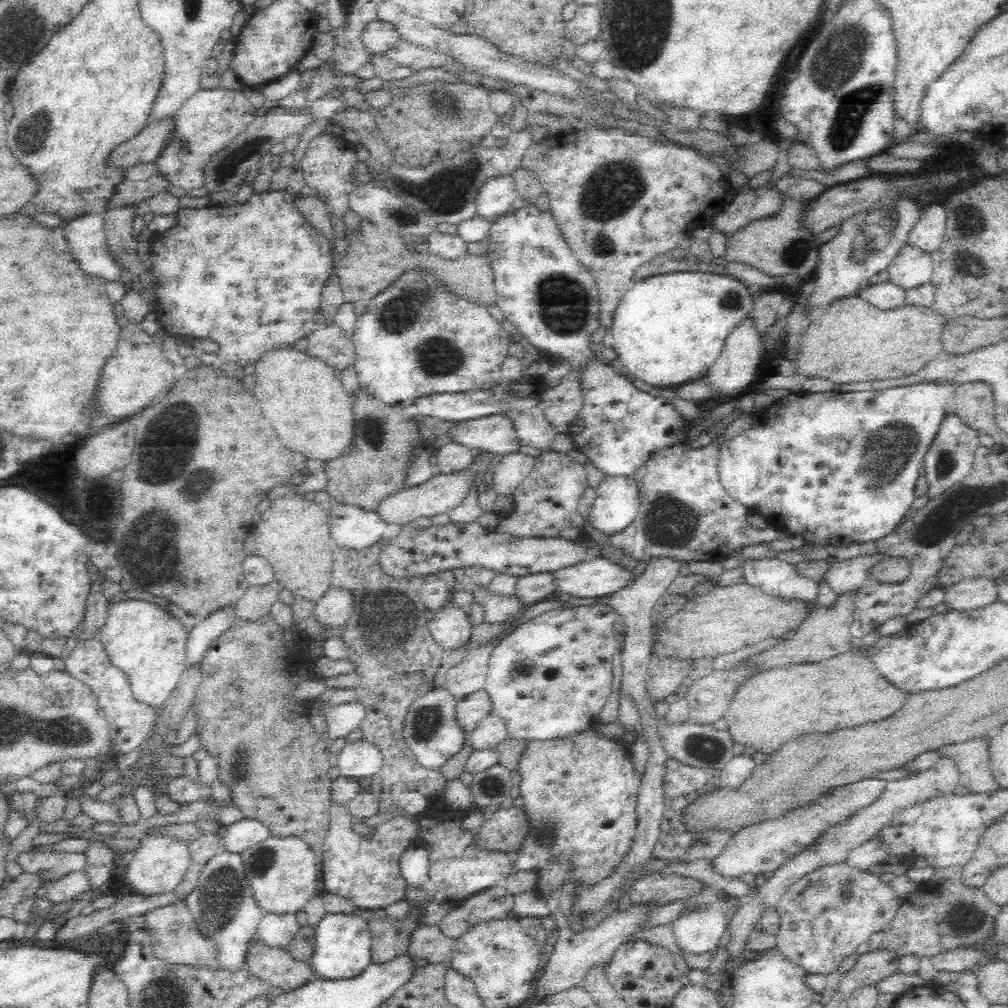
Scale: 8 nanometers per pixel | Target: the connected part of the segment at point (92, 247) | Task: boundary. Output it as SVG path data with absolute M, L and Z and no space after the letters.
M85 214L68 222L64 230L68 246L78 260L78 266L95 277L120 281L122 264L108 246L103 215Z

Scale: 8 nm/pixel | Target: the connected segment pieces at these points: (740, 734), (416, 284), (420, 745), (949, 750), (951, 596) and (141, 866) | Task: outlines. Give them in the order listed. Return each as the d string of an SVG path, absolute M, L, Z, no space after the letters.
M849 651L822 662L766 670L748 678L737 687L722 720L727 725L724 732L734 744L770 755L788 740L806 734L834 732L880 720L896 712L904 700L906 694L888 686L868 658Z
M412 272L403 274L392 286L367 301L366 312L357 316L349 339L352 341L352 365L358 374L359 388L378 402L411 412L420 397L456 393L496 383L501 377L500 364L509 355L510 338L486 307L450 294L440 281L428 275Z
M434 686L409 706L403 738L414 758L425 769L438 771L446 761L452 761L452 757L463 747L465 734L457 726L453 714L456 701L445 687Z
M969 739L964 746L950 743L936 749L940 755L951 754L954 758L960 758L959 787L966 788L970 794L992 794L1000 789L989 767L987 743L980 739Z
M964 579L957 584L943 588L943 590L945 596L942 604L946 604L950 612L966 612L997 602L997 584L988 579Z
M158 834L146 835L141 845L133 852L133 859L126 867L128 886L141 895L149 896L168 892L182 880L189 866L188 845L185 842L162 837Z

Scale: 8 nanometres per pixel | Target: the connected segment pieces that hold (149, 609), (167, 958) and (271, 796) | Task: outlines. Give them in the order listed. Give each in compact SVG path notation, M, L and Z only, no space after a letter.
M134 598L122 599L115 605L109 605L104 625L96 632L96 638L102 642L103 650L112 665L119 668L128 679L128 686L136 702L158 708L170 696L184 666L187 664L187 635L181 622L146 600Z
M173 901L172 904L152 908L144 914L144 926L150 937L149 948L156 959L168 964L187 964L209 966L218 968L212 960L212 946L200 936L196 929L190 912L186 908L185 901Z
M271 615L262 618L257 622L235 622L231 624L211 643L210 648L207 649L207 653L203 660L203 679L196 689L194 698L194 707L197 709L198 715L198 727L197 732L201 733L201 746L205 746L208 750L208 755L214 755L219 757L219 771L218 778L223 780L231 788L231 800L234 802L236 808L243 812L243 815L249 819L256 819L270 827L274 837L296 837L302 839L308 848L314 853L316 860L316 894L322 896L327 893L325 887L325 880L323 879L323 847L322 840L326 838L328 834L328 826L330 826L330 797L329 792L333 779L330 778L328 770L330 770L330 764L328 763L327 745L320 741L316 741L316 731L309 724L309 716L302 713L302 716L298 714L298 704L290 704L288 700L288 680L286 676L294 674L298 668L290 664L282 664L282 658L288 658L289 652L285 647L285 639L282 634L284 630L281 630L274 622Z

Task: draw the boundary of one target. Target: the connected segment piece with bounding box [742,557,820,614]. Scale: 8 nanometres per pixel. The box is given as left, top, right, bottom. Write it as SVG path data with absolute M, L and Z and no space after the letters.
M776 557L751 560L743 565L742 581L779 600L792 600L805 606L810 614L819 607L819 583L799 576L792 565Z

